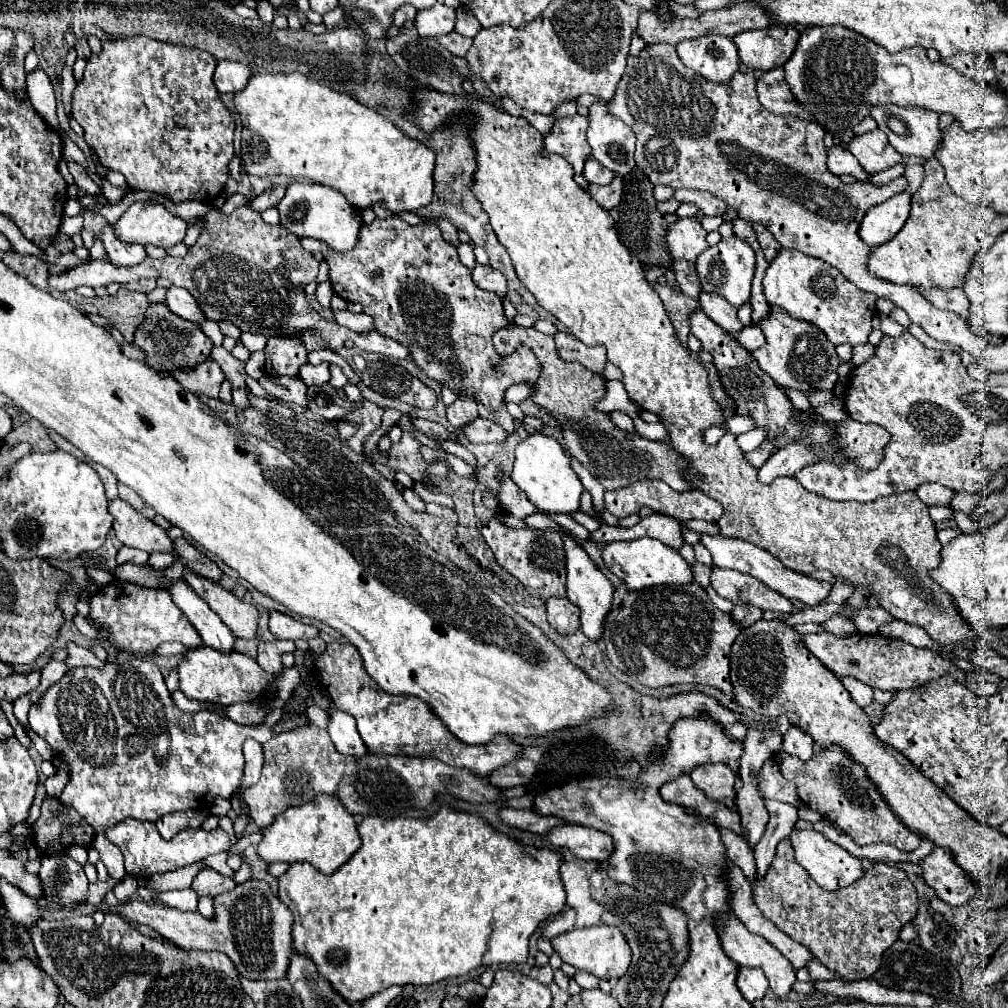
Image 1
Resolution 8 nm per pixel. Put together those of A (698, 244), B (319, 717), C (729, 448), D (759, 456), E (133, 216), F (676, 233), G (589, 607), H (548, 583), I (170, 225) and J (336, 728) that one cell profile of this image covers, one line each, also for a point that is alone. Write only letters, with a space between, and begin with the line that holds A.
A F
B
C
D
E I
G
H
J

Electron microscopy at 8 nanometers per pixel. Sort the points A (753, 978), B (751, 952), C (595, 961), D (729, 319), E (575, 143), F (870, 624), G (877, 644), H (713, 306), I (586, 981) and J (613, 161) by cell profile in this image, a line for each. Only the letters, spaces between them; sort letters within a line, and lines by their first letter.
A
B
C
D H
E
F
G
I
J

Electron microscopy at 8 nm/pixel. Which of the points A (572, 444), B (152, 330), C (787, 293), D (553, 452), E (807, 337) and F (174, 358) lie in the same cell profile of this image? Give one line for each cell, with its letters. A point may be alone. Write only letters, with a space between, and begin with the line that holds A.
A
B F
C
D
E

